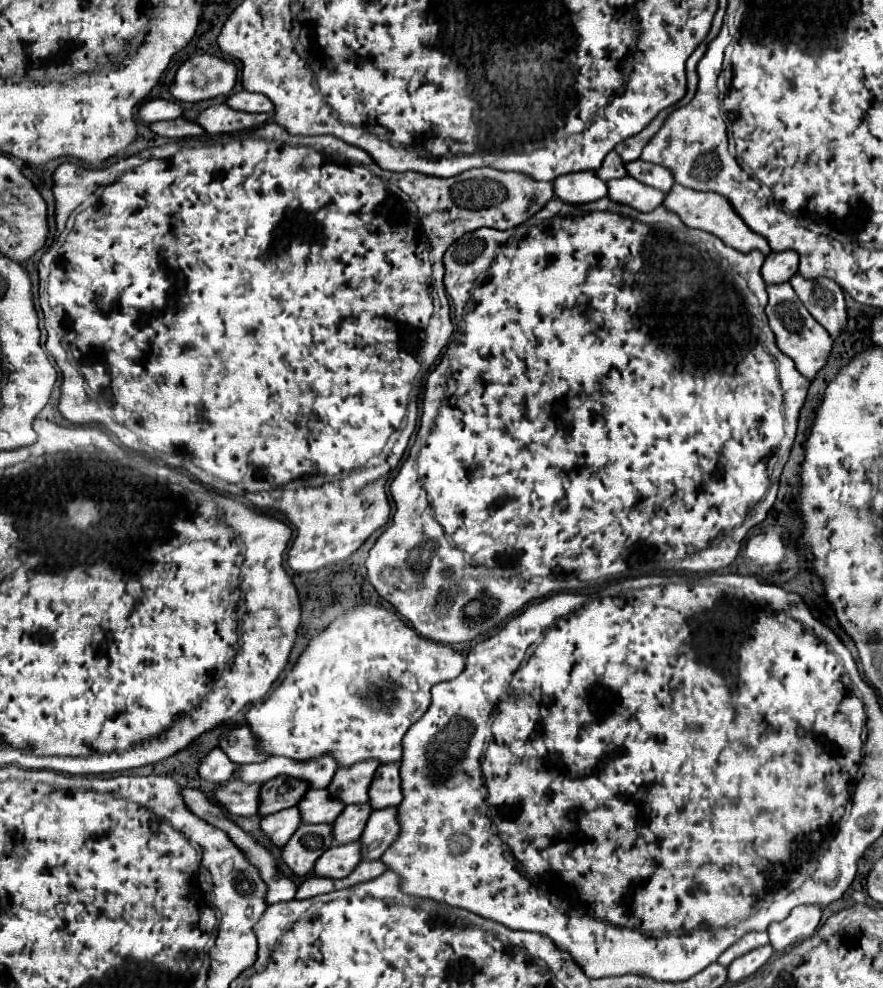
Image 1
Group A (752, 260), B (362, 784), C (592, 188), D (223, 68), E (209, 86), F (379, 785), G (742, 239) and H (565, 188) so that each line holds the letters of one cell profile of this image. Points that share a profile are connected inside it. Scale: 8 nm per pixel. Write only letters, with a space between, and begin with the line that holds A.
A
B
C H
D E
F
G

